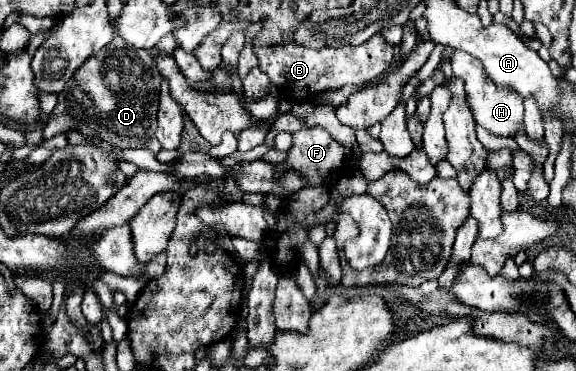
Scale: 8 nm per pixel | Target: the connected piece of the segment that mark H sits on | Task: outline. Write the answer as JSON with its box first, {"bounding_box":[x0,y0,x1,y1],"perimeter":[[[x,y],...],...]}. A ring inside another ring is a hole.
{"bounding_box":[453,52,523,138],"perimeter":[[[453,52],[453,74],[457,78],[465,80],[465,92],[469,100],[469,108],[473,112],[473,118],[479,126],[489,130],[495,136],[505,136],[505,138],[515,138],[519,132],[523,132],[523,98],[519,94],[507,92],[507,90],[497,90],[493,82],[489,82],[489,76],[485,74],[481,62],[469,54]]]}

